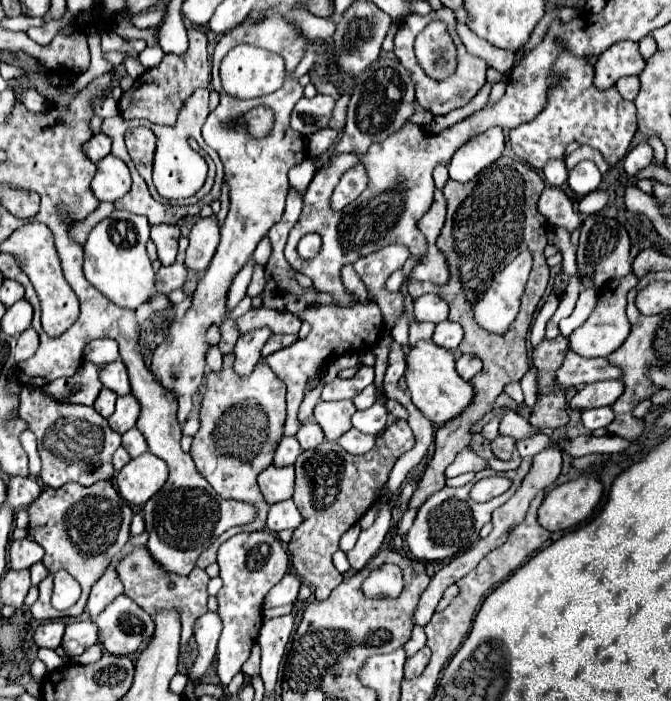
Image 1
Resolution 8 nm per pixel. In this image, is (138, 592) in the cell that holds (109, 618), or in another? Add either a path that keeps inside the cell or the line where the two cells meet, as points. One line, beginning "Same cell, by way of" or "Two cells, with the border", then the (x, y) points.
Two cells, with the border (123, 593), (127, 598), (136, 602), (145, 610), (150, 617), (154, 617)

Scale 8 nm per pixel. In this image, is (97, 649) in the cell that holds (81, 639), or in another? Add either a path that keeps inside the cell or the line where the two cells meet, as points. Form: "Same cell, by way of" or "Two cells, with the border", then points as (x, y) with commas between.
Two cells, with the border (72, 659), (77, 658), (77, 656), (81, 656), (81, 654), (83, 654), (85, 650), (97, 644), (98, 642)

